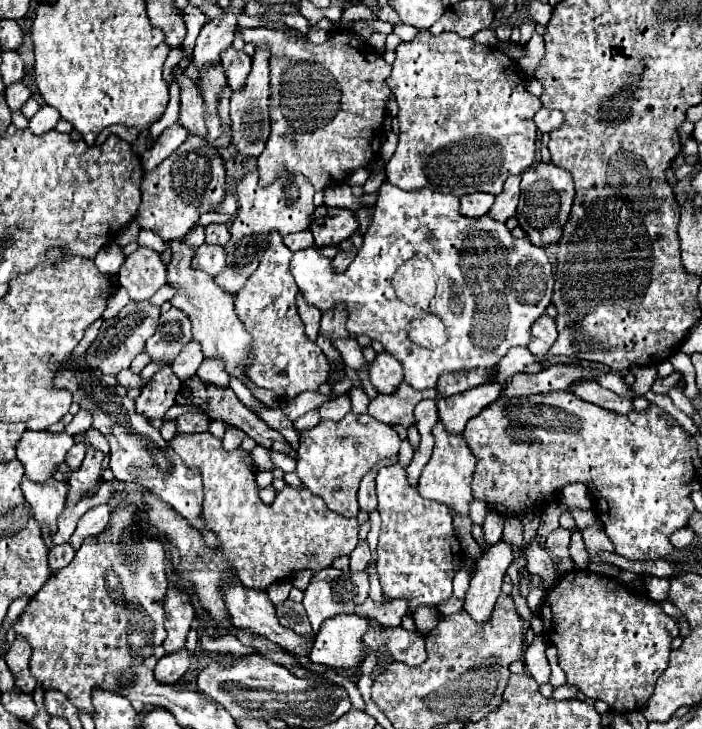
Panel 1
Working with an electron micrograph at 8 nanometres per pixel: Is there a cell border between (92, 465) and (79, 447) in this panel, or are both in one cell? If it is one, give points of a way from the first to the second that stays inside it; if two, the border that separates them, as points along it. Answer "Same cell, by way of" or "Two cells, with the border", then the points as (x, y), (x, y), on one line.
Two cells, with the border (71, 471), (77, 470), (80, 467), (82, 460), (84, 460), (84, 458), (86, 457), (86, 450), (88, 449), (88, 445)

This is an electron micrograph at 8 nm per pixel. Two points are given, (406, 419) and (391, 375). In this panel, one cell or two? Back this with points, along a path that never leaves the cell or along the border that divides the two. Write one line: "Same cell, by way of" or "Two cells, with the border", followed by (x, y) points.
Two cells, with the border (378, 394), (392, 395), (394, 392), (396, 392), (396, 390), (398, 390), (400, 384), (403, 381)

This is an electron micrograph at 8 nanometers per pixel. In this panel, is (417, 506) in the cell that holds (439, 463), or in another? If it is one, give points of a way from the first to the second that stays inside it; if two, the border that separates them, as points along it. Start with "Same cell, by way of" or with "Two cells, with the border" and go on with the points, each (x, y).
Two cells, with the border (417, 487), (417, 491), (420, 493), (420, 496), (422, 496), (422, 498), (444, 503), (449, 508), (451, 515), (453, 515)

